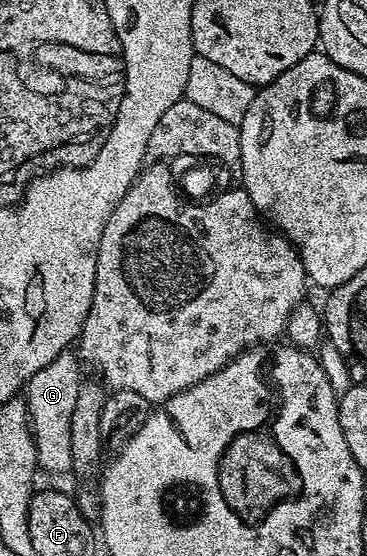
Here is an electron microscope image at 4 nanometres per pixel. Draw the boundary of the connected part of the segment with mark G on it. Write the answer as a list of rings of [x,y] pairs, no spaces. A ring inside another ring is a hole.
[[[73,351],[61,352],[48,366],[38,370],[24,389],[38,465],[52,474],[67,475],[71,468],[72,413],[76,410],[76,399],[82,383],[78,368],[80,369],[80,362]]]

